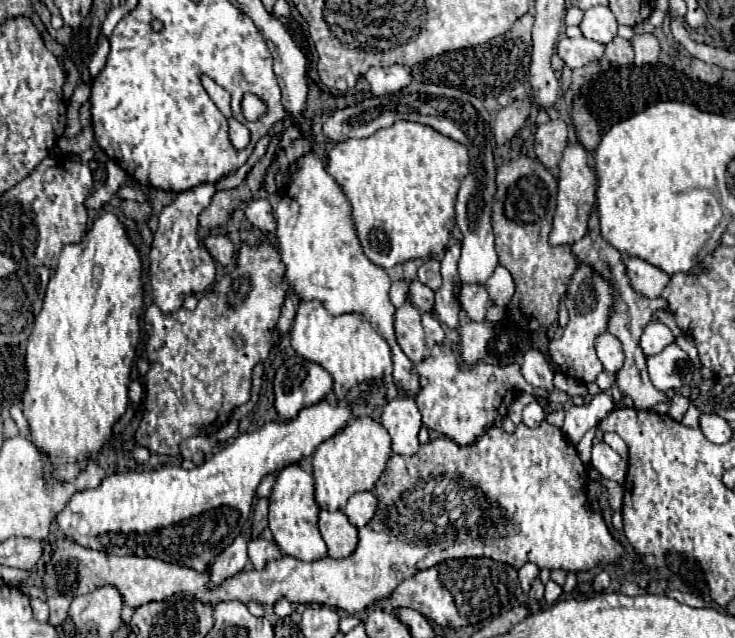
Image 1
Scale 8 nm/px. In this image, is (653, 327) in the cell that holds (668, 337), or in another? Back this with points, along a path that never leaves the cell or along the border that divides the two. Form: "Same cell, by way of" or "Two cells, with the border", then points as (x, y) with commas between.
Same cell, by way of (661, 333)

